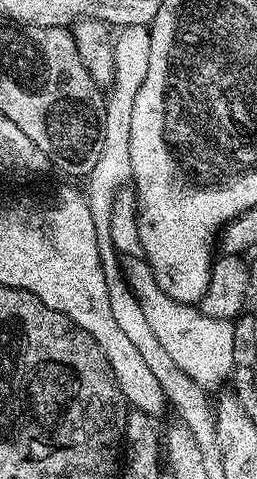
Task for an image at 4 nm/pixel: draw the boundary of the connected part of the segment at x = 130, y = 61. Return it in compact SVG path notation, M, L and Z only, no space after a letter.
M126 26L115 33L112 49L114 50L114 78L110 85L110 91L106 96L106 107L102 112L104 122L104 141L100 147L98 162L94 162L92 171L87 173L88 188L86 187L86 199L90 206L90 214L94 217L94 226L98 234L98 254L105 264L106 291L110 294L110 310L114 314L114 322L124 331L126 338L134 342L138 354L146 361L146 366L154 370L154 378L164 387L164 394L169 405L176 407L176 412L181 421L193 422L192 420L209 419L210 400L209 393L190 374L182 374L166 354L162 342L154 338L154 330L148 324L142 311L138 306L138 298L134 298L132 287L124 276L123 267L119 263L112 264L112 259L117 259L118 253L114 242L111 240L110 222L114 215L112 203L116 200L116 191L120 184L128 184L132 178L132 167L130 166L130 114L134 110L134 98L138 90L142 90L142 82L146 78L146 70L150 66L150 34L152 29L149 26Z

